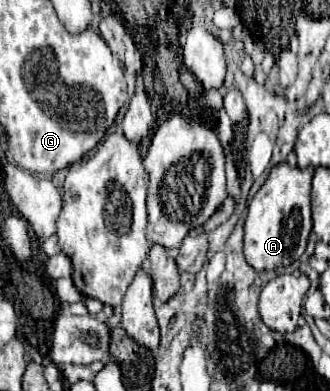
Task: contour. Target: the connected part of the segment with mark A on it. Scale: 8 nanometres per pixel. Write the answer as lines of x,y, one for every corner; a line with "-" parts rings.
287,161
271,167
267,181
249,203
245,221
245,257
253,269
271,271
291,265
305,251
311,233
311,179
313,169
299,169

